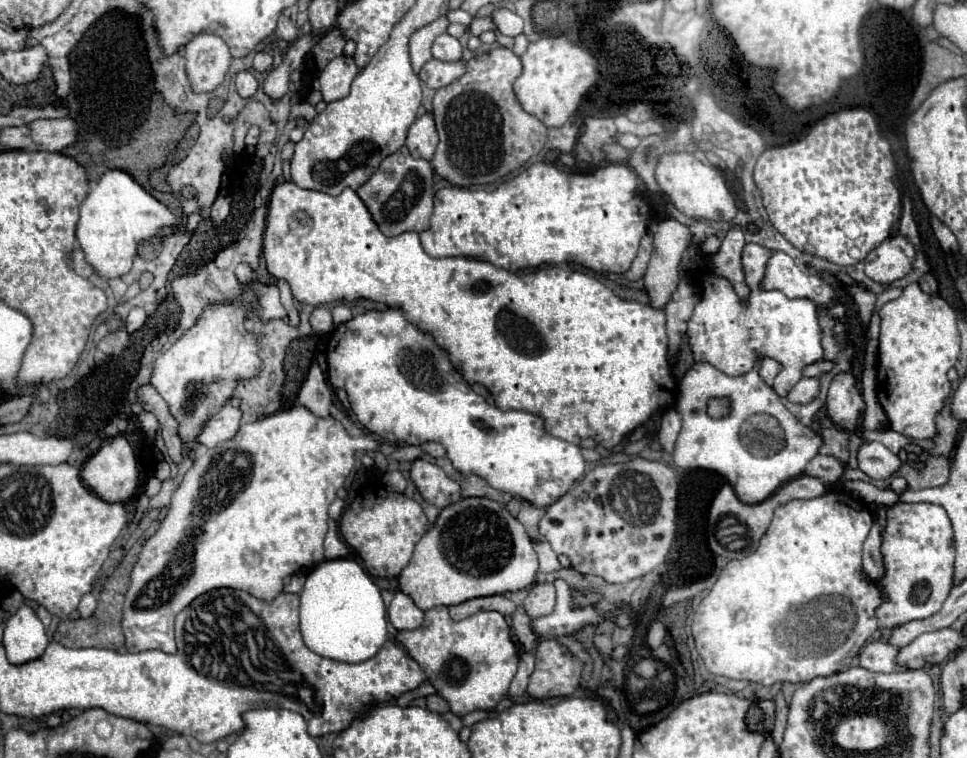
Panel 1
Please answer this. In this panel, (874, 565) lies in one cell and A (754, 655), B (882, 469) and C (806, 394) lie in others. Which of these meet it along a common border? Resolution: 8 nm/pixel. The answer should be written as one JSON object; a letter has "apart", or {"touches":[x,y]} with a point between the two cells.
{"A":{"touches":[863,543]},"B":"apart","C":"apart"}

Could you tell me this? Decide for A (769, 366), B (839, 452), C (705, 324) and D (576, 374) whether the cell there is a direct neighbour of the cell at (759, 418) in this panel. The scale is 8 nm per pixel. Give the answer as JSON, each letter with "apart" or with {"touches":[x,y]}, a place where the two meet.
{"A":{"touches":[761,375]},"B":{"touches":[822,441]},"C":{"touches":[724,372]},"D":{"touches":[677,394]}}

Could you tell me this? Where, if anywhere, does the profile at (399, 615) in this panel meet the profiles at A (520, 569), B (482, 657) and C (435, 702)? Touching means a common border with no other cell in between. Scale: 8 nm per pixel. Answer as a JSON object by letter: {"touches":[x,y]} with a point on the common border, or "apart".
{"A":{"touches":[412,599]},"B":{"touches":[414,628]},"C":"apart"}

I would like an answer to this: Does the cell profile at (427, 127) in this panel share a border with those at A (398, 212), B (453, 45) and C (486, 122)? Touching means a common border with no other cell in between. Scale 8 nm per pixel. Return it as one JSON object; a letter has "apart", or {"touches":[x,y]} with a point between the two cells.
{"A":{"touches":[413,155]},"B":"apart","C":{"touches":[437,133]}}

